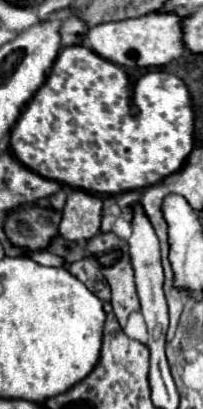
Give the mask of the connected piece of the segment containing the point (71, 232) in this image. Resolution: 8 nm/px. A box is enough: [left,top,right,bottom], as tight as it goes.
[58,191,102,243]

